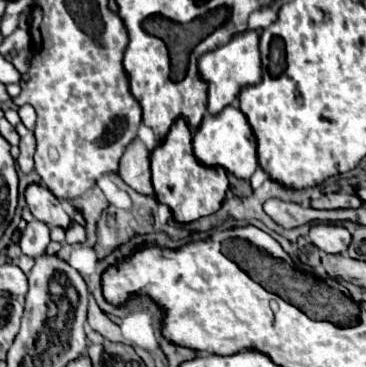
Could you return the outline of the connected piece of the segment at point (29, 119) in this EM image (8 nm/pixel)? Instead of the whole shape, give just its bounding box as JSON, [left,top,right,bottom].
[18,105,36,129]

